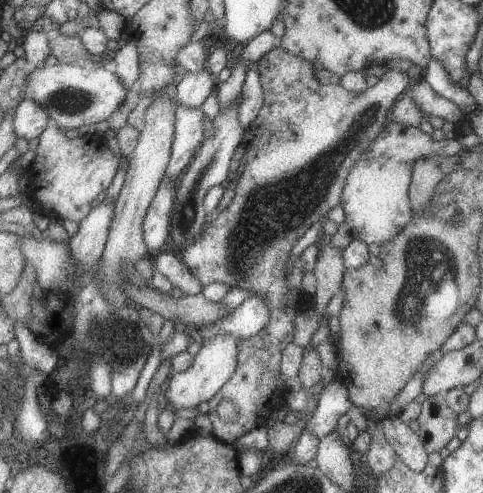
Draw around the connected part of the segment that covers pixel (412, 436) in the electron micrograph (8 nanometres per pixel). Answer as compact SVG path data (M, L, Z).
M396 415L380 420L385 441L393 448L396 458L413 473L420 472L427 465L426 453L416 432L399 421Z

